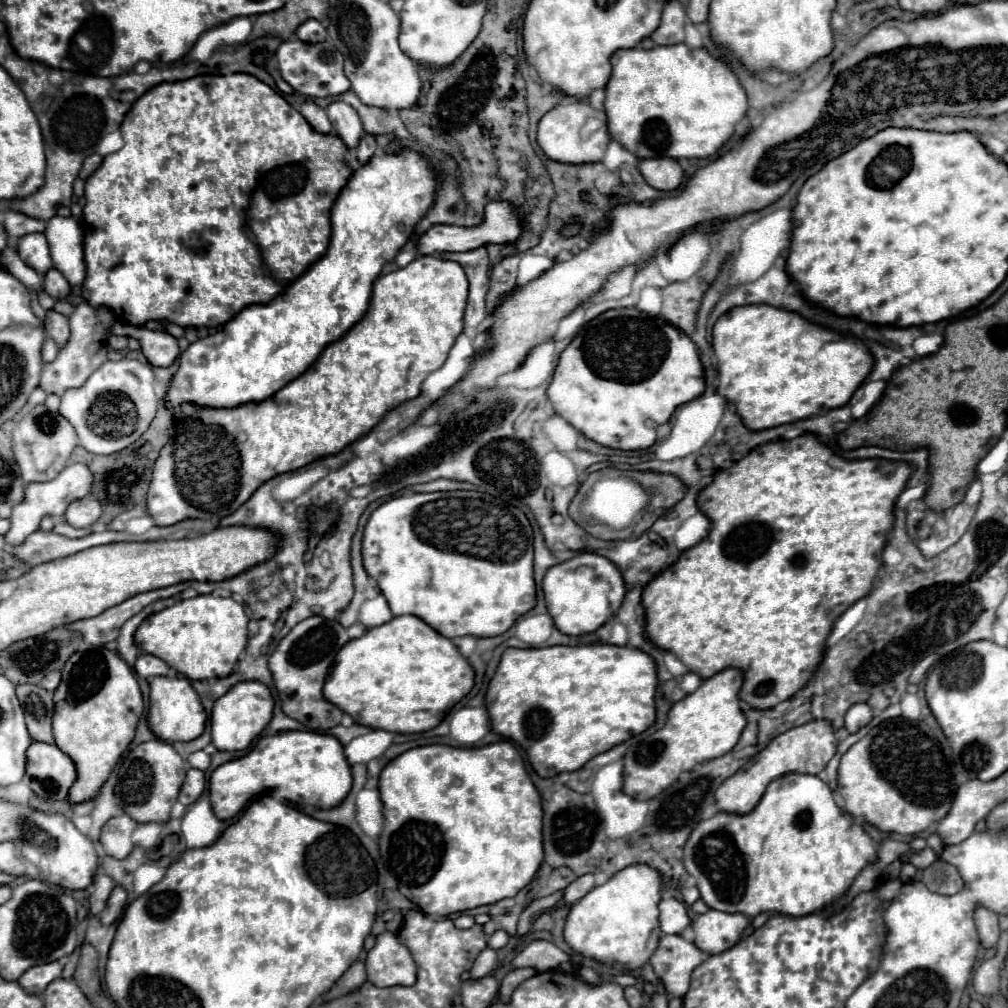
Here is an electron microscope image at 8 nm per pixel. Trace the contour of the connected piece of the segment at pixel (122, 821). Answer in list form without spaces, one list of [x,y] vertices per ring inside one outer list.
[[[118,815],[110,819],[110,823],[102,827],[102,835],[100,835],[100,845],[104,853],[114,859],[124,859],[134,847],[130,835],[136,827],[138,823],[134,823],[134,819],[130,819],[128,815]]]

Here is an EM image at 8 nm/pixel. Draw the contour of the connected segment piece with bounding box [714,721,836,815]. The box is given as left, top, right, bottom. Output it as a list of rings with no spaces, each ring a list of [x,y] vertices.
[[[810,721],[806,725],[794,727],[770,741],[766,749],[762,749],[744,769],[734,773],[730,779],[726,779],[714,793],[716,809],[724,813],[738,813],[746,815],[754,811],[754,807],[760,803],[766,787],[782,779],[784,775],[790,773],[802,773],[802,775],[818,775],[826,763],[834,757],[836,753],[836,739],[834,739],[834,729],[830,727],[828,721]]]

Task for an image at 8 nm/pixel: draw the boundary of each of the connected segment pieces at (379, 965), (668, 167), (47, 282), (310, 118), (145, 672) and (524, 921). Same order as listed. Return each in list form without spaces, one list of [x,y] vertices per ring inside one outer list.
[[[384,931],[376,937],[376,945],[368,951],[366,973],[368,981],[376,987],[412,985],[416,979],[416,963],[396,935]]]
[[[644,159],[640,161],[640,173],[658,191],[674,191],[684,181],[684,171],[674,159]]]
[[[50,269],[46,275],[44,275],[44,291],[54,299],[54,301],[62,301],[66,299],[66,293],[72,291],[70,283],[64,279],[64,275],[56,269]]]
[[[306,101],[300,105],[300,113],[304,115],[304,119],[322,135],[330,135],[332,133],[332,125],[330,125],[330,119],[326,115],[326,109],[318,107],[316,103],[312,101]]]
[[[140,655],[140,657],[136,659],[134,669],[136,669],[138,677],[146,677],[146,679],[170,675],[170,667],[168,667],[162,659],[158,659],[158,657],[154,657],[154,655]]]
[[[558,891],[558,893],[554,893],[554,895],[548,895],[548,897],[542,897],[542,899],[532,901],[532,903],[522,911],[522,915],[520,915],[520,921],[518,921],[518,935],[528,933],[528,931],[530,931],[530,927],[532,927],[532,923],[538,919],[538,915],[540,915],[540,913],[544,913],[544,909],[552,907],[552,905],[554,905],[556,901],[560,901],[560,899],[562,899],[562,891]]]

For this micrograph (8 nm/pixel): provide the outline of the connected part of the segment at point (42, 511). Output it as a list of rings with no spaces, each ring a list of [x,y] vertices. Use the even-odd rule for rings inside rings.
[[[82,463],[68,465],[52,481],[46,481],[46,483],[28,483],[26,489],[24,489],[24,499],[20,503],[16,503],[14,509],[12,509],[10,531],[4,535],[4,539],[8,541],[8,545],[12,545],[12,547],[22,545],[28,535],[32,535],[34,531],[40,529],[40,521],[46,515],[50,515],[50,517],[62,517],[64,511],[66,511],[66,507],[72,501],[82,499],[82,497],[86,497],[90,493],[90,483],[92,483],[90,469],[86,465],[82,465]]]

